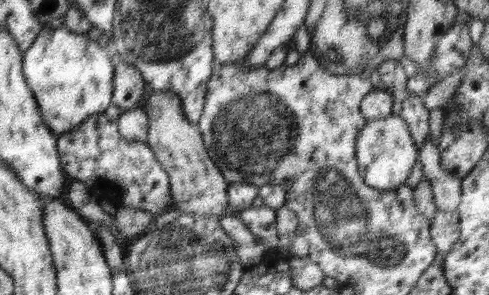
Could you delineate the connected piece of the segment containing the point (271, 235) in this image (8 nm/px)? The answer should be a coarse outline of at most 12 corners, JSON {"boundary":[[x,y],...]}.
{"boundary":[[263,204],[236,215],[255,237],[278,241],[275,209]]}

